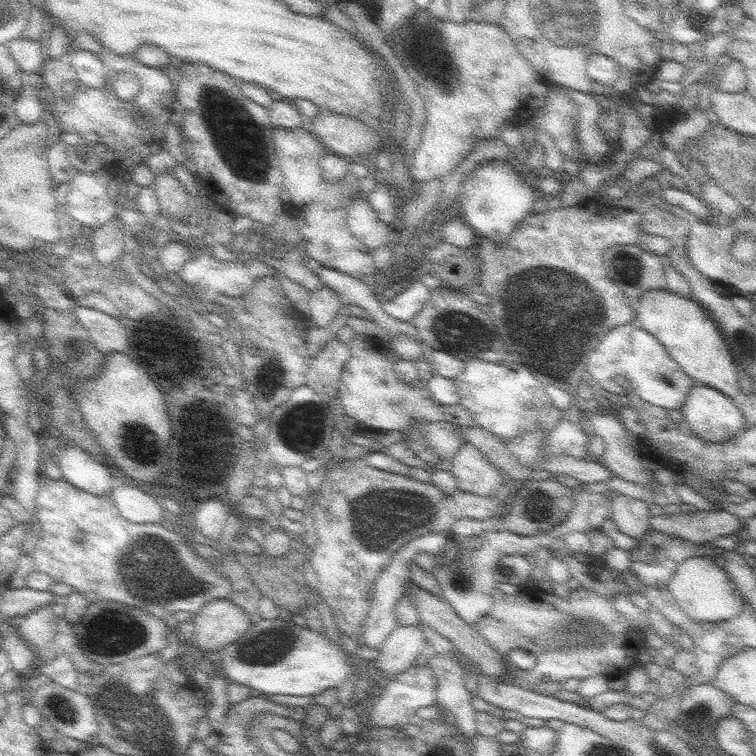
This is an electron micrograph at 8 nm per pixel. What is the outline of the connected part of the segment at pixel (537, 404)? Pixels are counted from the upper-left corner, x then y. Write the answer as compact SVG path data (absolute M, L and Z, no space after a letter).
M467 358L463 374L451 380L457 386L459 404L469 410L479 428L489 430L501 440L515 440L535 432L537 428L551 434L563 418L563 412L557 410L545 394L545 384L541 384L523 364L505 360L501 364L493 364L479 358Z

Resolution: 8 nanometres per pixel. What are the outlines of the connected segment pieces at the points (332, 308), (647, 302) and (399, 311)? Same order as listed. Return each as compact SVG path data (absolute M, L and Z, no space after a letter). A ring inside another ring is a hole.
M321 286L317 292L309 294L309 300L303 308L305 308L305 314L309 314L311 322L317 324L317 328L327 328L335 320L341 304L343 302L337 292L333 292L327 286Z
M651 290L641 296L639 306L635 308L635 318L641 322L641 328L645 328L665 346L669 356L693 380L695 386L711 386L729 398L735 398L741 392L741 370L737 368L727 342L723 342L721 328L697 300L683 298L667 290Z
M413 280L405 282L405 288L389 302L381 302L381 306L389 316L399 318L403 322L411 322L429 302L429 298L431 298L431 288L427 288L419 280Z

